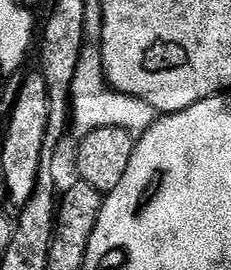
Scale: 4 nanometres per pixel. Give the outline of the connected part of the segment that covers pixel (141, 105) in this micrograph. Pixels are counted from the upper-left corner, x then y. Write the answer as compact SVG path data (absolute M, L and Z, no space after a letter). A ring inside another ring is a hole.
M94 43L85 44L79 57L78 70L75 72L71 87L70 123L75 136L86 136L98 127L120 127L134 139L138 139L153 126L160 116L157 109L145 100L128 96L108 87L105 79L104 64L101 61L99 46Z

